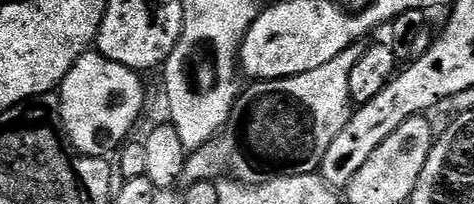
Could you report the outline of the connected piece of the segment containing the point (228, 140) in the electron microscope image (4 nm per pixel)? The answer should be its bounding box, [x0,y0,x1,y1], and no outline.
[183,43,365,185]

